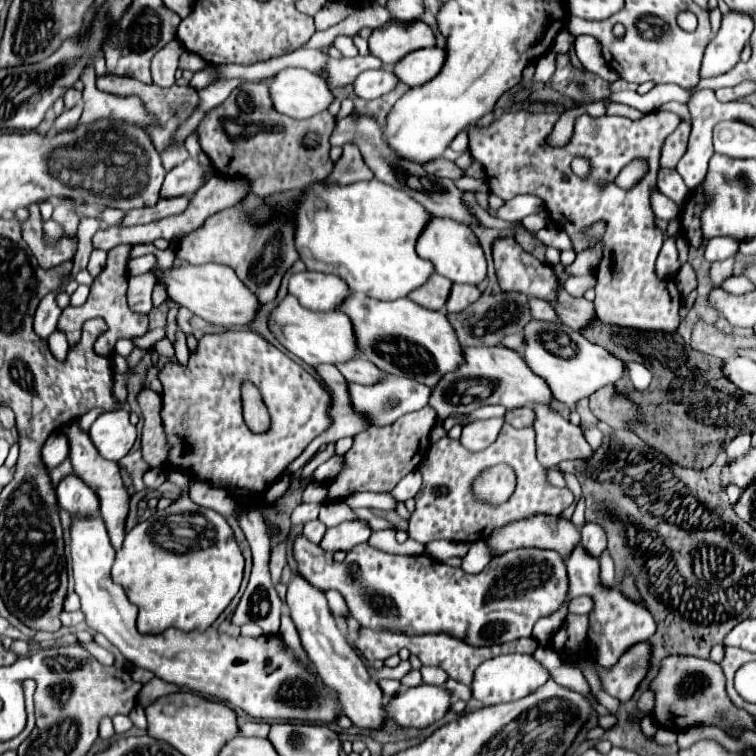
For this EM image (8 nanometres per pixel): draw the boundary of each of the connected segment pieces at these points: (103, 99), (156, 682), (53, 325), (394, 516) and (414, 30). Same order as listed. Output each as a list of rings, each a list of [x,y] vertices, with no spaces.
[[[93,69],[85,71],[85,79],[81,79],[85,89],[83,89],[83,115],[79,123],[91,123],[99,117],[109,117],[109,119],[119,119],[119,121],[133,121],[137,125],[151,125],[153,127],[153,115],[145,111],[141,105],[143,101],[139,97],[117,97],[111,93],[103,93],[95,87],[95,75]]]
[[[153,677],[149,683],[143,685],[143,689],[139,691],[137,701],[139,701],[143,707],[147,707],[151,701],[157,701],[159,697],[165,697],[165,695],[175,693],[175,691],[183,691],[183,689],[179,689],[177,685],[165,683],[165,681],[161,681],[159,677]]]
[[[55,291],[47,293],[41,299],[41,303],[37,307],[37,313],[35,313],[35,323],[33,325],[35,325],[37,335],[43,337],[43,339],[47,339],[57,329],[57,319],[61,315],[61,309],[57,307],[55,299],[57,299],[57,293]]]
[[[397,501],[397,509],[395,511],[383,511],[377,509],[369,509],[377,516],[383,517],[391,522],[399,530],[408,530],[408,523],[410,519],[410,513],[408,512],[404,502]]]
[[[399,21],[375,29],[369,37],[369,53],[383,61],[383,65],[393,65],[401,55],[421,47],[433,47],[435,37],[423,21]]]

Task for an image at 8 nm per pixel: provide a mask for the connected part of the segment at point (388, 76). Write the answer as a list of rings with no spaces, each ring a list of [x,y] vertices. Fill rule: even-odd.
[[[381,69],[381,71],[363,71],[355,81],[353,81],[353,91],[357,97],[365,101],[373,101],[385,93],[389,93],[397,85],[397,79],[393,79],[391,69]]]

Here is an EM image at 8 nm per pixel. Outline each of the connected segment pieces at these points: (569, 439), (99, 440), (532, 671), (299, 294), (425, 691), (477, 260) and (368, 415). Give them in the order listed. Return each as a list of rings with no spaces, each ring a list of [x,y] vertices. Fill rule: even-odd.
[[[533,405],[537,459],[543,467],[555,467],[565,459],[589,459],[593,449],[585,441],[581,427],[571,425],[549,405]]]
[[[125,409],[107,411],[97,417],[89,429],[89,435],[101,457],[109,461],[119,461],[125,457],[137,439],[135,425],[129,423],[129,413]]]
[[[511,653],[511,655],[493,657],[485,661],[481,667],[477,667],[471,689],[473,689],[473,699],[481,701],[483,705],[497,705],[497,703],[507,703],[507,701],[517,701],[533,693],[547,679],[549,679],[549,671],[533,655]]]
[[[317,271],[291,275],[287,289],[303,307],[313,311],[333,311],[337,309],[337,303],[349,295],[349,289],[341,283],[341,279]]]
[[[419,685],[399,691],[389,703],[387,713],[403,727],[429,727],[441,721],[451,707],[451,693],[437,685]]]
[[[431,217],[425,229],[421,231],[421,235],[417,237],[415,249],[417,249],[417,255],[421,255],[421,259],[427,259],[433,263],[435,273],[451,279],[453,283],[477,285],[487,277],[487,261],[485,261],[483,249],[467,223],[459,223],[449,217]]]
[[[383,375],[383,379],[379,379],[373,385],[349,383],[347,389],[349,389],[349,401],[351,401],[353,411],[363,415],[371,423],[371,427],[391,425],[405,413],[418,411],[421,407],[425,407],[428,405],[432,391],[430,387],[415,381],[415,379],[405,379],[405,377],[395,377],[395,375]],[[415,397],[421,397],[421,399],[415,399]]]

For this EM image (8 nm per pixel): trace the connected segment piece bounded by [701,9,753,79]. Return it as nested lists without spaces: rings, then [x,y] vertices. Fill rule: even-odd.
[[[727,11],[721,21],[721,29],[715,39],[707,45],[701,77],[713,77],[729,71],[737,61],[739,55],[753,33],[753,19],[741,11]]]

